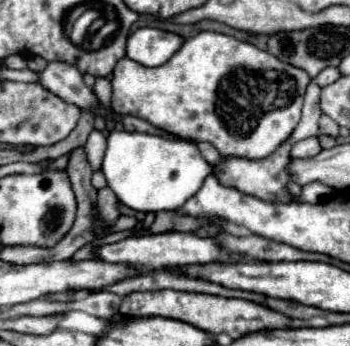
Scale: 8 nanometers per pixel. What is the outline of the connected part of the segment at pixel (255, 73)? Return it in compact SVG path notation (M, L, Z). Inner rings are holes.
M201 32L185 40L179 52L157 68L141 66L139 62L123 56L113 70L113 112L143 118L181 138L211 142L225 156L257 160L267 158L267 154L277 150L293 134L301 118L303 94L309 80L311 78L305 70L285 64L249 42L241 42L227 34Z

